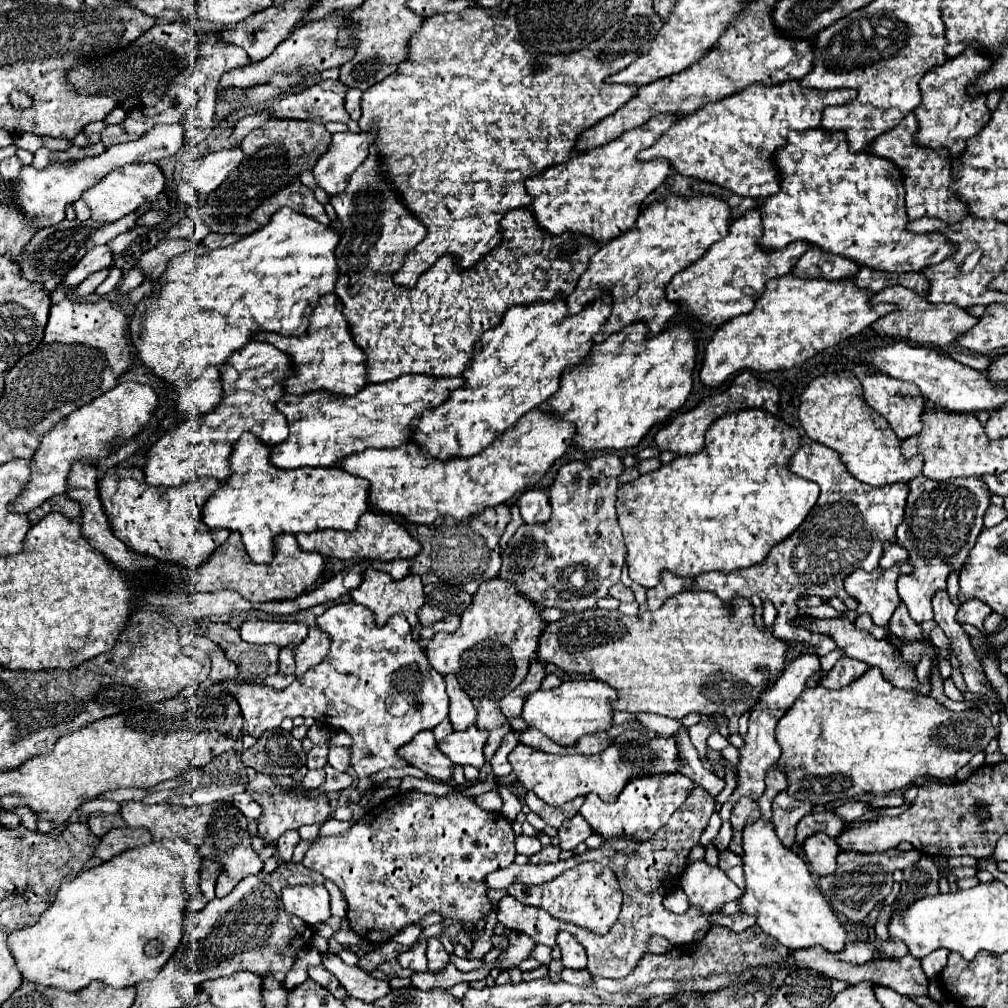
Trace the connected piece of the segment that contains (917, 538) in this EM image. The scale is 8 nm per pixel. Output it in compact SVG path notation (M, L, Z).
M922 473L910 483L904 523L898 527L898 543L908 549L908 561L914 571L898 577L898 595L906 603L910 617L920 625L932 619L930 599L938 589L946 589L950 571L958 571L978 533L984 529L982 517L990 505L990 493L980 477L966 477L954 481L930 481Z

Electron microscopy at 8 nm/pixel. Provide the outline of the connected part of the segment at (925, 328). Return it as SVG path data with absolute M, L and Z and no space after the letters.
M902 285L882 289L880 293L876 293L872 297L872 301L874 303L886 301L886 303L898 303L900 305L900 309L896 309L890 315L884 315L882 319L878 319L874 323L876 333L906 339L906 341L920 343L920 345L944 347L948 343L956 341L958 337L962 337L962 333L966 333L968 329L972 329L972 325L978 323L978 317L972 317L966 309L958 309L958 305L930 305L930 301L926 301L926 297L914 293L912 289L906 289Z

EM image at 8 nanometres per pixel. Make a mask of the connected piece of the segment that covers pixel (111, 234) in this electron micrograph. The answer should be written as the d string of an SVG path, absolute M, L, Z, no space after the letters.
M134 211L114 223L104 223L104 221L62 221L58 225L52 225L50 229L42 229L38 231L30 243L26 245L26 253L20 257L20 271L22 271L22 277L26 277L28 281L38 281L38 283L44 283L56 275L66 275L90 249L94 249L96 245L104 245L108 243L110 239L114 239L118 233L124 233L128 229L132 229L138 221L140 213Z

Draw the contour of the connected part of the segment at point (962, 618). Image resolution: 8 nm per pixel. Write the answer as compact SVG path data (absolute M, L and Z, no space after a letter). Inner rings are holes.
M966 601L958 609L955 618L960 624L968 624L982 629L982 621L986 619L986 615L990 615L990 611L992 609L982 601Z

